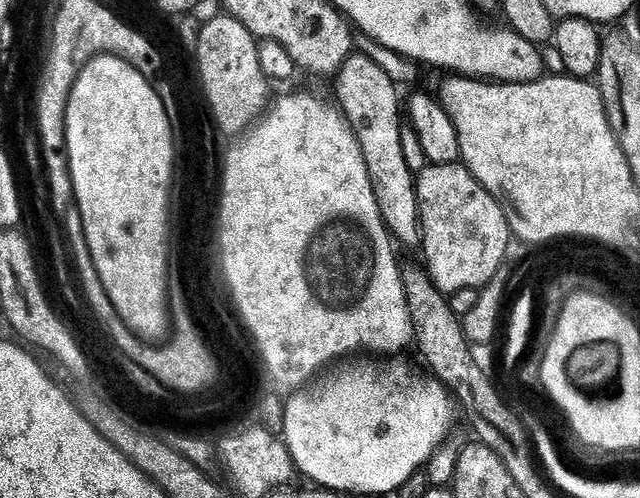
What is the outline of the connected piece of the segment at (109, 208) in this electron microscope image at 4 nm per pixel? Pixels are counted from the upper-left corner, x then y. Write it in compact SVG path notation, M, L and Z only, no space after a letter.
M97 54L86 68L80 69L72 92L69 95L69 104L65 116L65 144L64 151L67 153L69 173L73 176L73 195L75 207L81 212L82 226L85 240L89 245L90 258L93 260L95 270L102 280L107 295L110 296L115 310L120 317L130 319L137 329L148 328L146 336L162 337L164 331L162 314L167 313L165 308L165 251L160 246L153 248L136 248L135 240L153 240L160 242L165 237L165 188L169 188L169 132L165 130L165 118L162 116L161 105L157 104L155 89L139 69L132 67L129 61L114 54Z

